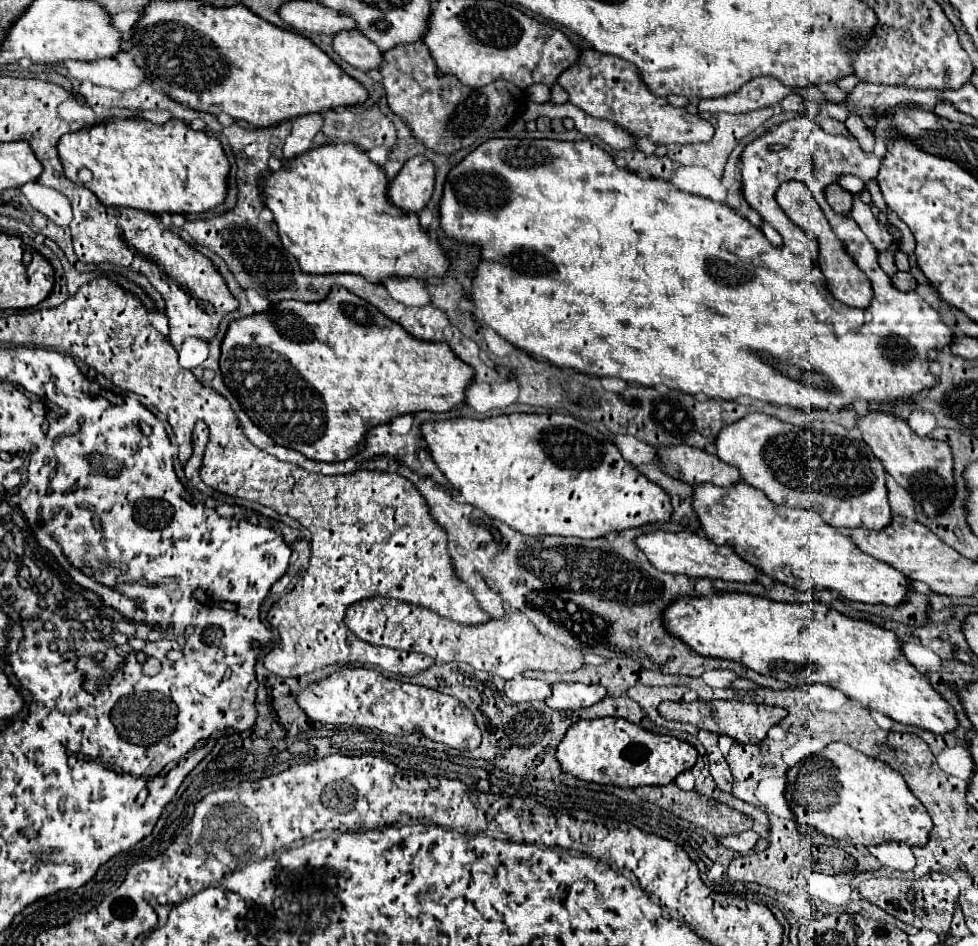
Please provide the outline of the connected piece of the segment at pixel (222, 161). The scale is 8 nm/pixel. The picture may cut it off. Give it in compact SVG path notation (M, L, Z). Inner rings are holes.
M110 118L102 124L64 134L58 142L58 152L64 164L64 172L72 182L78 182L78 172L82 168L88 168L92 172L88 190L92 190L104 206L126 206L126 208L136 208L152 214L162 214L162 212L200 214L216 208L226 200L230 162L220 142L204 132L192 130L182 120L152 124L140 118L134 118L134 120Z

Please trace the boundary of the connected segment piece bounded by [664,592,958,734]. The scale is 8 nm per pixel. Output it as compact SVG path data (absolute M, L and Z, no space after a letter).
M716 594L712 598L680 598L664 612L666 630L680 636L692 650L702 656L730 658L754 672L784 680L792 686L802 686L810 682L820 682L838 688L848 698L860 702L870 710L878 710L888 718L924 728L934 734L946 734L958 728L958 718L954 708L936 692L930 680L918 672L908 658L902 654L900 638L886 628L866 624L836 612L826 604L786 604L752 594Z

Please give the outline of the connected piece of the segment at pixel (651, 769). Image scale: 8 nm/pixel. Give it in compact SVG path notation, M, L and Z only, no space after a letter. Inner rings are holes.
M608 716L600 720L578 720L572 724L558 744L556 758L564 772L570 772L582 780L636 788L670 784L678 774L694 766L698 752L692 744L674 736L654 734L630 720Z

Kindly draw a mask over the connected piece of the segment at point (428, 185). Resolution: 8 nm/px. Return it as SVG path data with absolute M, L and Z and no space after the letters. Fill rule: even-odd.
M426 156L410 158L400 174L390 182L390 202L406 212L420 212L434 192L436 170Z

